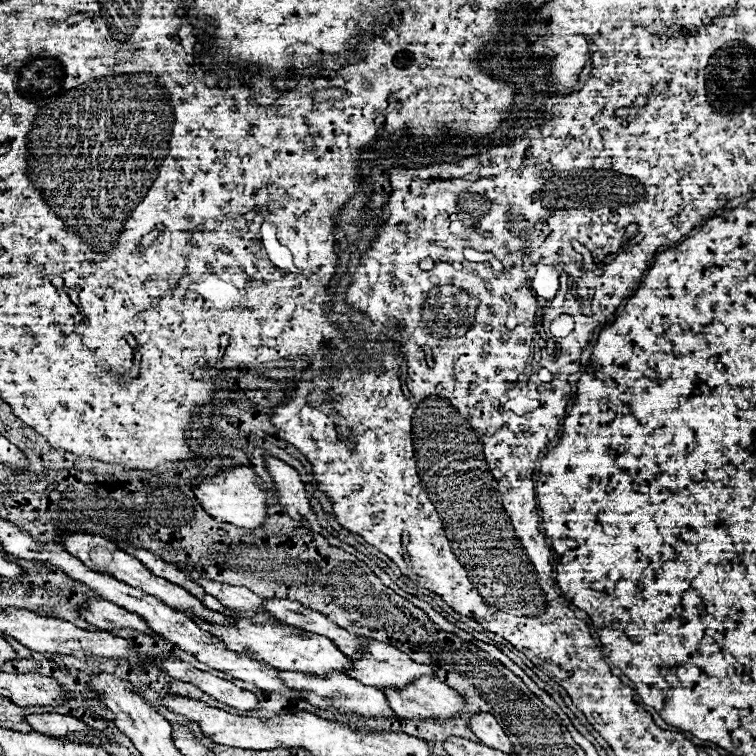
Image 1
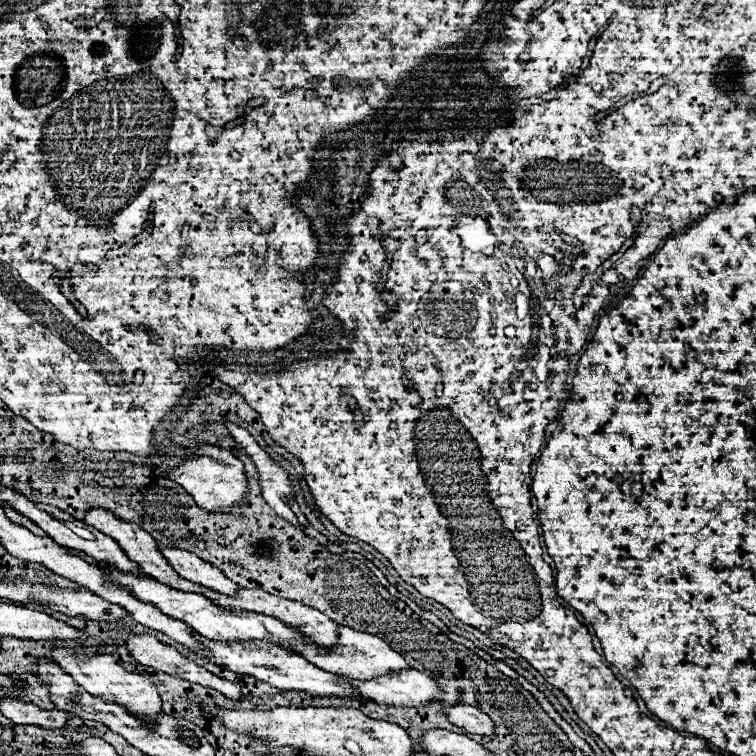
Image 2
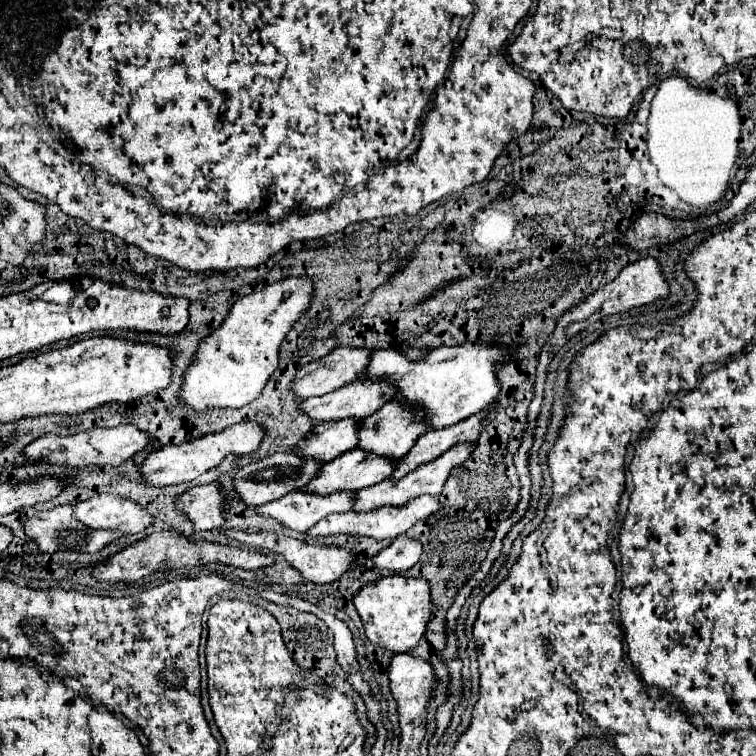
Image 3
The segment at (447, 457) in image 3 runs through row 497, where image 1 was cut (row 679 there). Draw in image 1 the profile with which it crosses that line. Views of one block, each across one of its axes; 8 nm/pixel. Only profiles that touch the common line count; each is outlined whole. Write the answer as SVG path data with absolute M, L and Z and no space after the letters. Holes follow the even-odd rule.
M376 640L364 648L360 660L352 660L352 662L354 666L352 670L348 670L348 676L376 688L380 686L404 688L422 676L436 678L432 666L416 664L398 648Z

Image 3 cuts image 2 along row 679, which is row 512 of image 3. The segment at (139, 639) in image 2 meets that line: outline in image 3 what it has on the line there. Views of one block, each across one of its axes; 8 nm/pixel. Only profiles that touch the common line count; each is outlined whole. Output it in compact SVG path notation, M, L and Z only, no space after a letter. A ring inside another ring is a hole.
M216 484L190 486L174 500L174 508L190 518L194 524L194 534L218 528L224 522L222 494Z

